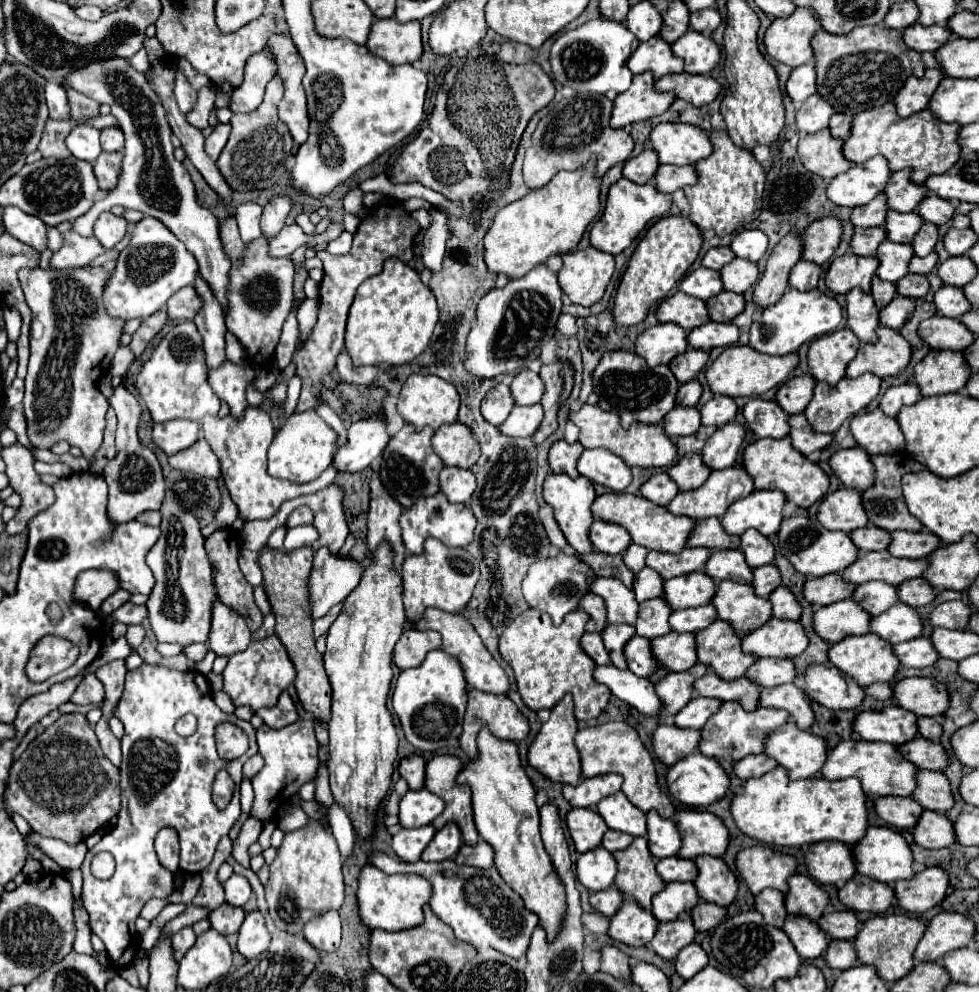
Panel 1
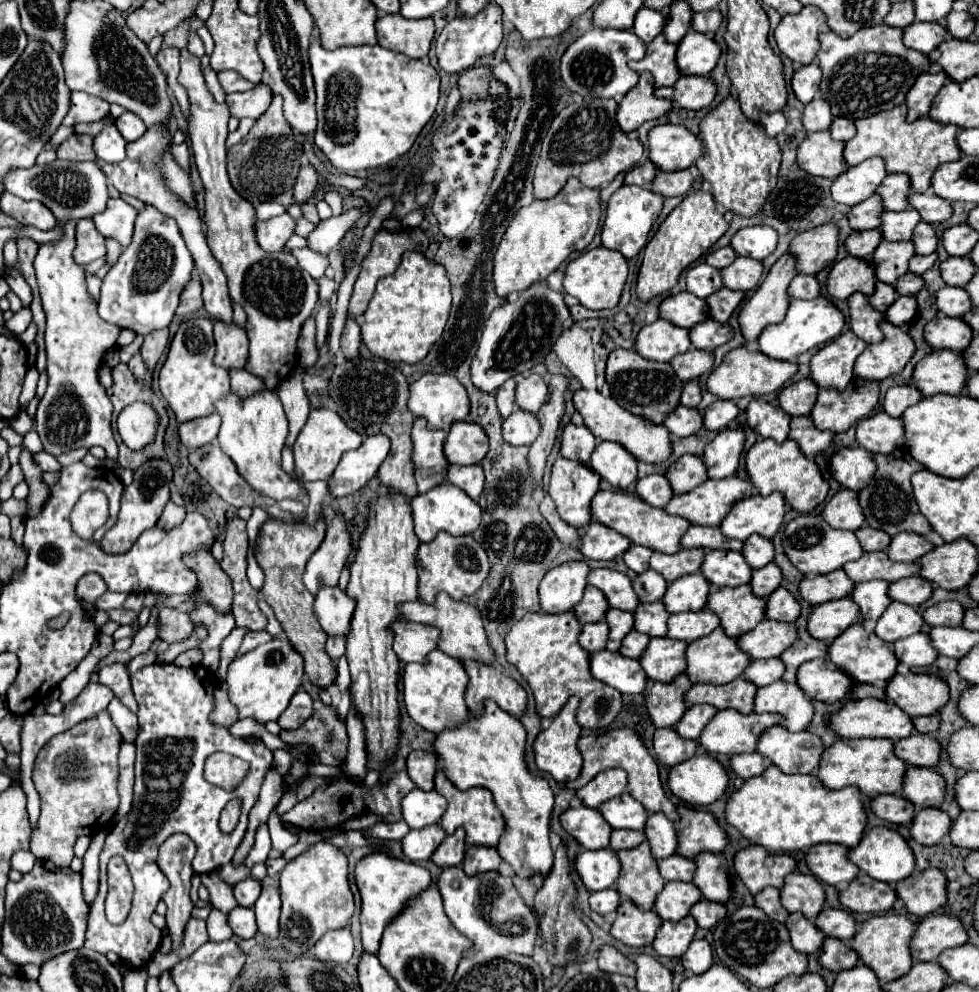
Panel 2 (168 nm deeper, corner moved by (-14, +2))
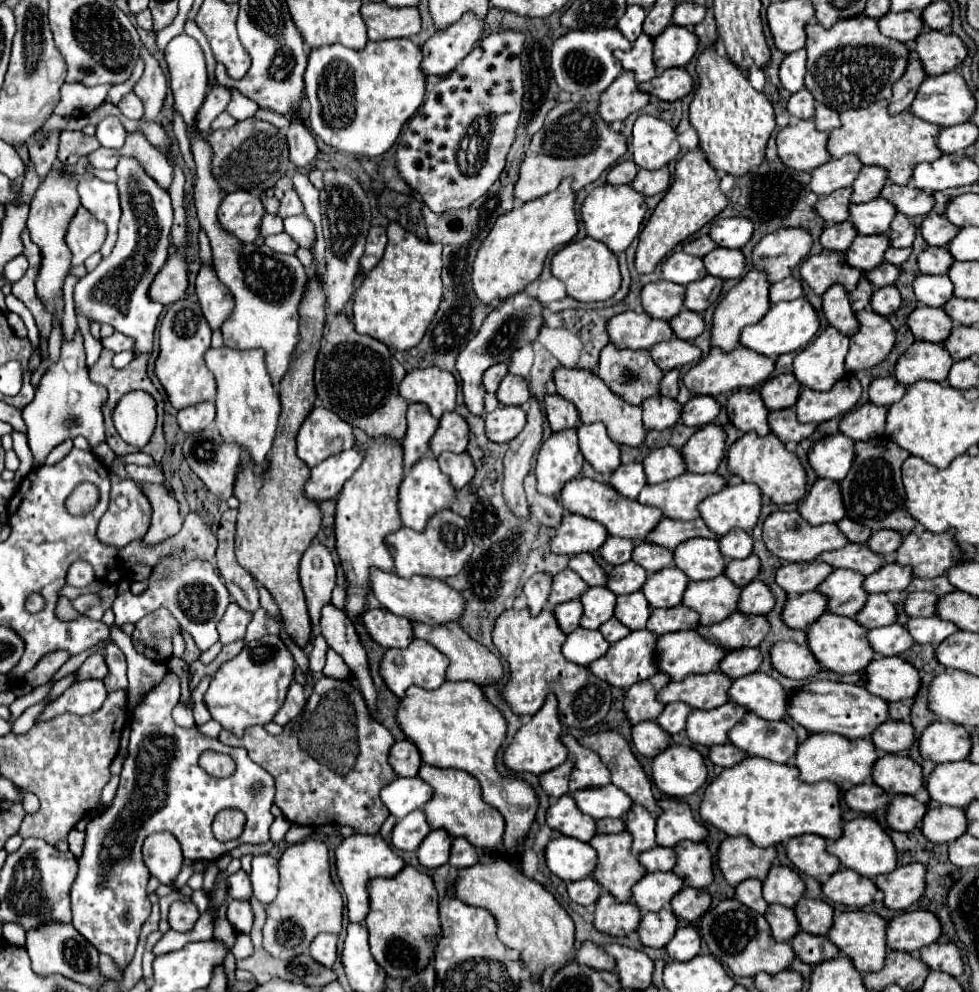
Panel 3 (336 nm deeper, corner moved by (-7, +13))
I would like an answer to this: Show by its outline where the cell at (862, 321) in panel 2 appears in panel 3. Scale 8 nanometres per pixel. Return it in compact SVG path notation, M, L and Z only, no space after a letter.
M833 284L825 294L823 294L823 310L831 326L839 328L845 336L853 336L859 330L857 316L851 308L849 294L843 286Z

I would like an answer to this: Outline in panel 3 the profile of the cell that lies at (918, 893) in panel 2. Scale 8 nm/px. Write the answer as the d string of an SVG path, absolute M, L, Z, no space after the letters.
M919 862L895 868L889 874L875 878L875 884L885 894L885 906L893 910L905 910L925 894L927 868Z

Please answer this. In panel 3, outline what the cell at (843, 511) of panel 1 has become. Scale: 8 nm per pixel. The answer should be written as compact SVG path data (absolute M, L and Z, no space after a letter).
M817 480L801 502L799 512L813 526L825 522L839 522L845 516L839 484L833 480Z

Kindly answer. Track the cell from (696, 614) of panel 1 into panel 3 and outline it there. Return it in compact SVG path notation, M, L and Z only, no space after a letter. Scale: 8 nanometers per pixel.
M687 606L673 608L655 608L649 618L649 630L657 636L679 632L679 630L695 630L699 626L699 614Z

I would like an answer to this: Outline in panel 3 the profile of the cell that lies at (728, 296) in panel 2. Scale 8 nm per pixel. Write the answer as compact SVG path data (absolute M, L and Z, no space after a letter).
M705 276L701 282L691 282L685 286L685 308L693 312L705 312L711 304L715 304L721 298L721 288L723 288L721 278L715 276Z

